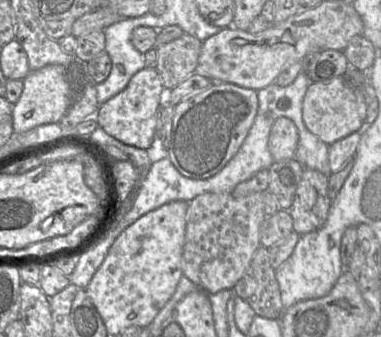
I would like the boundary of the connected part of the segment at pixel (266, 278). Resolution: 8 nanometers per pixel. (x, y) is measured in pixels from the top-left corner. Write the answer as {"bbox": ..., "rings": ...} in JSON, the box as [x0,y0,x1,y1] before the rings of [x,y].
{"bbox":[233,246,284,319],"rings":[[[260,246],[249,267],[233,287],[234,293],[245,300],[261,317],[280,319],[284,308],[275,270],[270,265],[268,249]]]}

